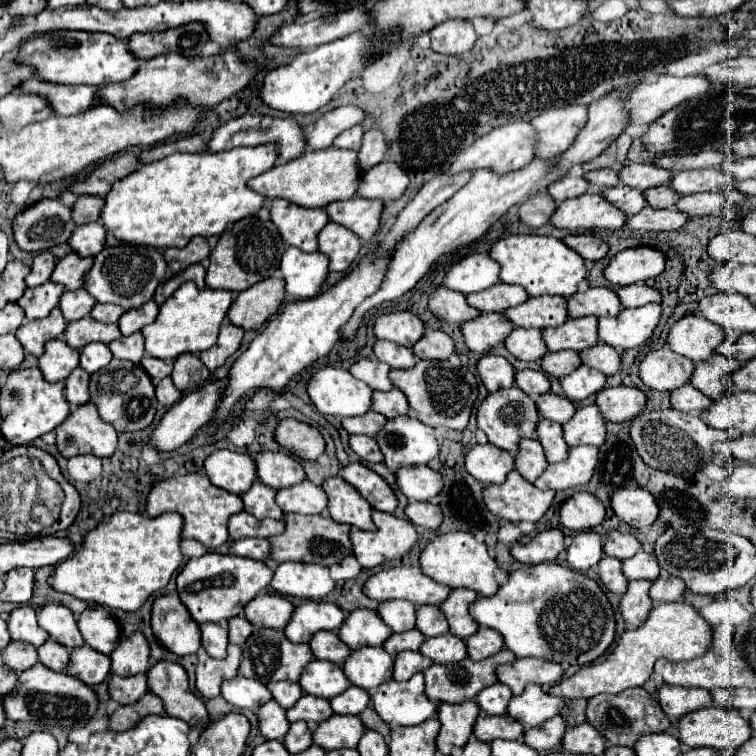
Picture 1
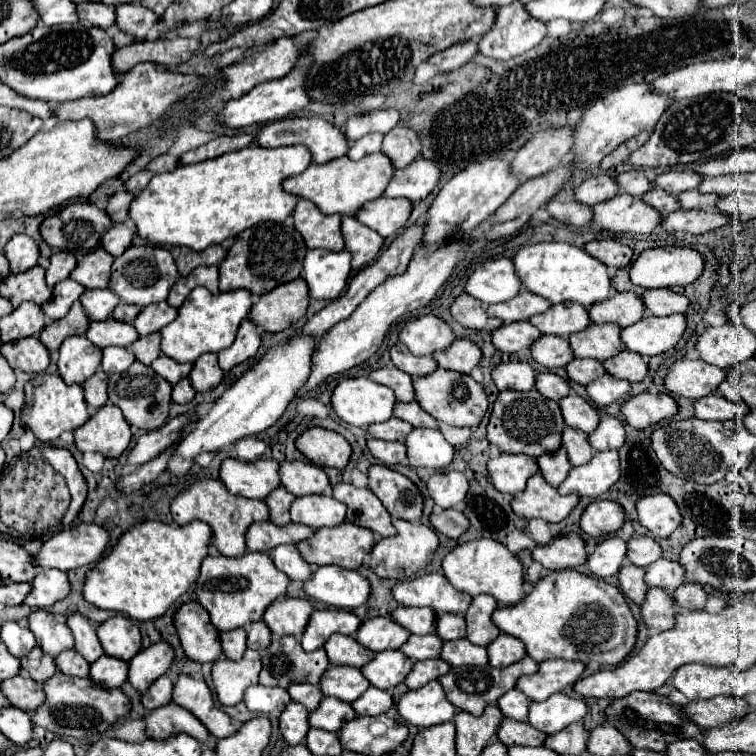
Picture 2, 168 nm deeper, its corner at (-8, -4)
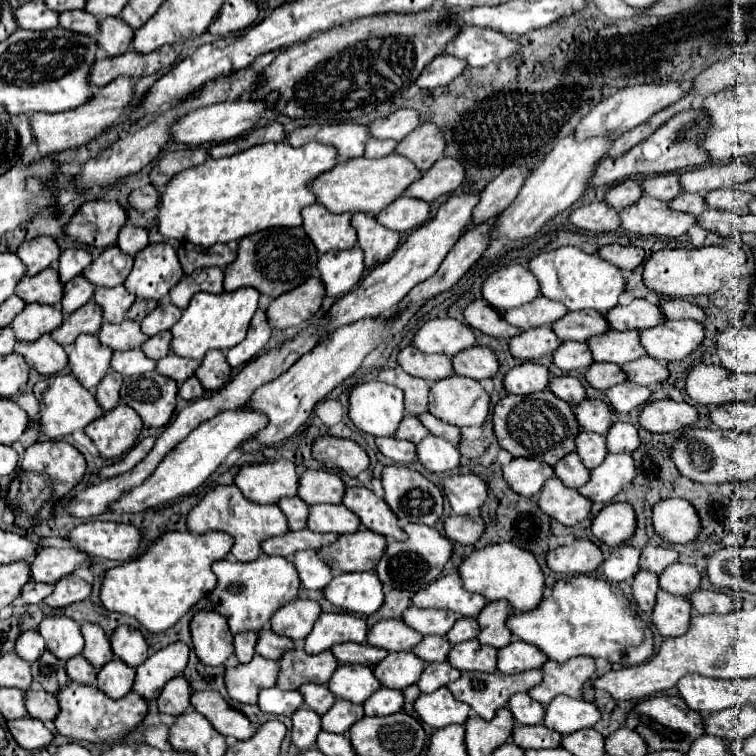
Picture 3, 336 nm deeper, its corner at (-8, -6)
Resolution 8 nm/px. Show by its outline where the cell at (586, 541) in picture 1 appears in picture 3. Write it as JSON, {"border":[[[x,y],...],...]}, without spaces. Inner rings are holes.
{"border":[[[623,544],[611,552],[611,556],[603,562],[603,572],[607,580],[611,582],[623,582],[633,580],[639,572],[639,548],[633,548],[629,544]]]}

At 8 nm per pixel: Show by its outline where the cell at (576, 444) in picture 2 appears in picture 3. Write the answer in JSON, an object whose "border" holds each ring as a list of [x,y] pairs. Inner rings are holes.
{"border":[[[583,430],[583,432],[577,436],[577,454],[581,456],[581,460],[583,460],[583,464],[585,464],[587,468],[599,466],[599,464],[605,460],[605,456],[607,456],[605,436]]]}

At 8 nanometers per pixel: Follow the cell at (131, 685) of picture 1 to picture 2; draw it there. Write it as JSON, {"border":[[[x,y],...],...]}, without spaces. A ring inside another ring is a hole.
{"border":[[[163,674],[161,678],[157,678],[157,680],[149,686],[147,694],[141,696],[141,704],[143,704],[147,710],[155,710],[155,708],[159,708],[159,706],[165,706],[165,704],[171,702],[171,690],[173,690],[173,678],[167,676],[167,674]]]}

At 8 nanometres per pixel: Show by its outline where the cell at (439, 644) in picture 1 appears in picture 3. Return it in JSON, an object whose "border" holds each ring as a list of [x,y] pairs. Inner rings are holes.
{"border":[[[467,640],[451,648],[449,662],[459,670],[479,670],[493,674],[497,672],[497,648],[483,646],[479,640]]]}

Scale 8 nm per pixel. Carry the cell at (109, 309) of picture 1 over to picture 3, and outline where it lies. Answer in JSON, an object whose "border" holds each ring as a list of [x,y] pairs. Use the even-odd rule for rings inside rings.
{"border":[[[137,300],[137,302],[131,306],[131,310],[127,312],[127,318],[141,322],[151,310],[155,310],[155,306],[157,306],[157,300]]]}

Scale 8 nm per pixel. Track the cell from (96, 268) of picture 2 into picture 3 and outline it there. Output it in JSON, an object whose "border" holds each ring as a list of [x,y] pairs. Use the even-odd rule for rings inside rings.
{"border":[[[109,246],[93,264],[83,272],[83,276],[95,286],[117,286],[129,276],[133,256],[123,254],[119,246]]]}

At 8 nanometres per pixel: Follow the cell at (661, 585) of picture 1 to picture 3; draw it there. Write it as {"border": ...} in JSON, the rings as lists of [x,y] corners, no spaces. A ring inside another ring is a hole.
{"border":[[[697,590],[689,596],[689,600],[697,614],[729,614],[737,608],[727,594],[717,590]]]}

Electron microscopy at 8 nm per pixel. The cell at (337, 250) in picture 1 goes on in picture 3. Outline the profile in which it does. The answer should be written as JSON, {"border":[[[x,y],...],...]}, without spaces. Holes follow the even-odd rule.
{"border":[[[363,212],[353,214],[351,224],[357,230],[359,246],[365,252],[365,266],[373,268],[381,262],[385,262],[397,248],[401,240],[401,232],[395,232],[391,228],[385,228],[375,220],[375,216],[367,216]]]}

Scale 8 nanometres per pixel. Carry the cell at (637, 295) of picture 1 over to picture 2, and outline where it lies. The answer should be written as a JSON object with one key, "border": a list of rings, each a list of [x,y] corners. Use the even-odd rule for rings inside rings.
{"border":[[[669,288],[647,290],[641,296],[641,300],[651,316],[669,316],[673,312],[685,312],[689,304],[689,300],[683,294],[675,294]]]}

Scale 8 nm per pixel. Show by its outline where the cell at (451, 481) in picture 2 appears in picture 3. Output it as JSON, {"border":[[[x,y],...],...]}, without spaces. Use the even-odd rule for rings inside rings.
{"border":[[[457,474],[443,482],[445,496],[455,514],[473,514],[487,500],[487,484],[477,474]]]}

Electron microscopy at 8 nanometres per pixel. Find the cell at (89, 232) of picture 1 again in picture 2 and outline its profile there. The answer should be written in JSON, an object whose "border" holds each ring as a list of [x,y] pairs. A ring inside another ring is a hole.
{"border":[[[115,224],[101,236],[101,244],[99,246],[103,250],[107,250],[111,256],[119,256],[131,246],[133,234],[135,232],[131,228],[127,228],[125,224]]]}

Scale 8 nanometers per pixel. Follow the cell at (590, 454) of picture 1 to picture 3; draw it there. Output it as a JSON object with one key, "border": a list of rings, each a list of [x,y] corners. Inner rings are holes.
{"border":[[[609,454],[599,468],[591,470],[591,480],[579,488],[583,496],[593,502],[611,502],[637,476],[631,454]]]}

